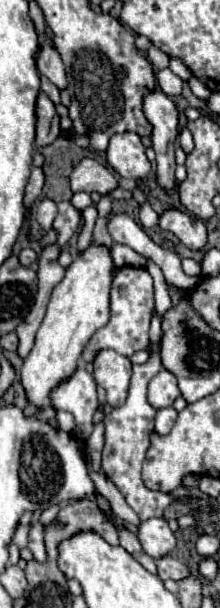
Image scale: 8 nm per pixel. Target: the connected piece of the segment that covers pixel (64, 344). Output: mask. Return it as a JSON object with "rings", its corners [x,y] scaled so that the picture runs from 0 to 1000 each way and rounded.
{"rings":[[[414,401],[377,418],[341,421],[323,438],[295,447],[295,457],[250,470],[195,533],[159,553],[141,582],[105,592],[95,632],[132,664],[168,668],[168,691],[214,694],[268,707],[259,681],[232,664],[232,641],[323,622],[368,595],[368,582],[405,566],[405,556],[495,530],[495,477],[505,477],[505,441],[514,428],[477,405]]]}

